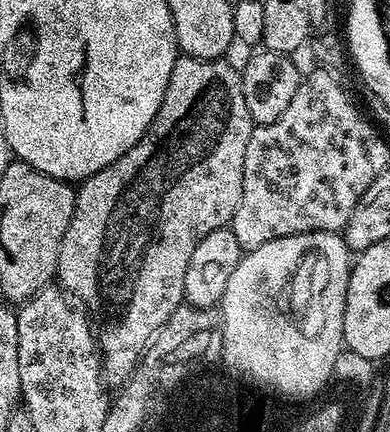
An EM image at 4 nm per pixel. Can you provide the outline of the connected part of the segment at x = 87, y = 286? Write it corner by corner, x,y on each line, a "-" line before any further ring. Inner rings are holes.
178,56
175,67
171,67
171,79
167,83
163,103
155,119
139,139
139,143
135,143
131,151
115,159
115,163
103,167
103,171
85,178
77,189
75,211
71,215
71,223
67,223
67,235
63,235
61,240
56,280
70,298
80,302
84,312
88,314
95,326
95,336
101,350
101,368
106,382
124,383
132,375
133,369
144,355
153,337
184,302
183,278
187,275
187,262
195,252
195,247
199,247
199,239
203,239
203,235
211,235
211,231
226,228
232,222
235,211
239,207
239,199
243,195
243,158
247,155
247,139
251,139
255,126
247,111
247,102
243,100
243,87
238,66
228,65
227,62
228,60
225,59
204,61
198,57

